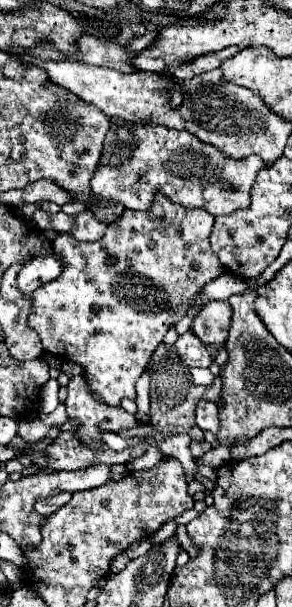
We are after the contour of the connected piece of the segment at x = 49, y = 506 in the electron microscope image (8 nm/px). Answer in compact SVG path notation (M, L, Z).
M69 492L55 494L53 498L43 498L43 500L39 500L39 502L35 504L35 510L37 510L41 516L49 516L49 514L51 514L51 512L55 512L61 504L69 502L69 498L71 498L71 494L69 494Z

